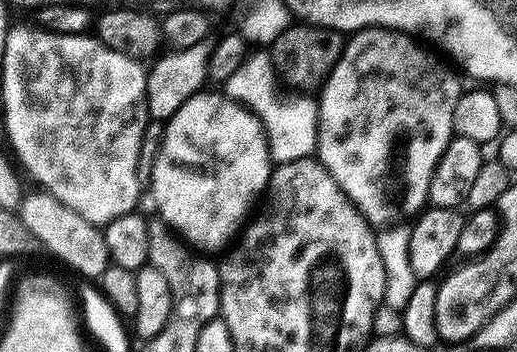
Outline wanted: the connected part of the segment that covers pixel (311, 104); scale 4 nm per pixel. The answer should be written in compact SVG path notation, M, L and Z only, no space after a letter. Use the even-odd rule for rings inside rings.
M268 50L257 51L246 54L243 65L239 65L239 69L235 69L235 73L231 73L231 77L227 77L227 81L223 84L224 94L228 95L239 104L249 108L254 114L260 116L261 123L265 126L265 132L269 137L269 149L272 158L277 163L294 163L300 159L308 159L317 150L317 112L319 103L316 98L308 99L305 93L297 93L301 95L284 95L281 87L277 84L279 80L279 71L275 66L274 58Z

